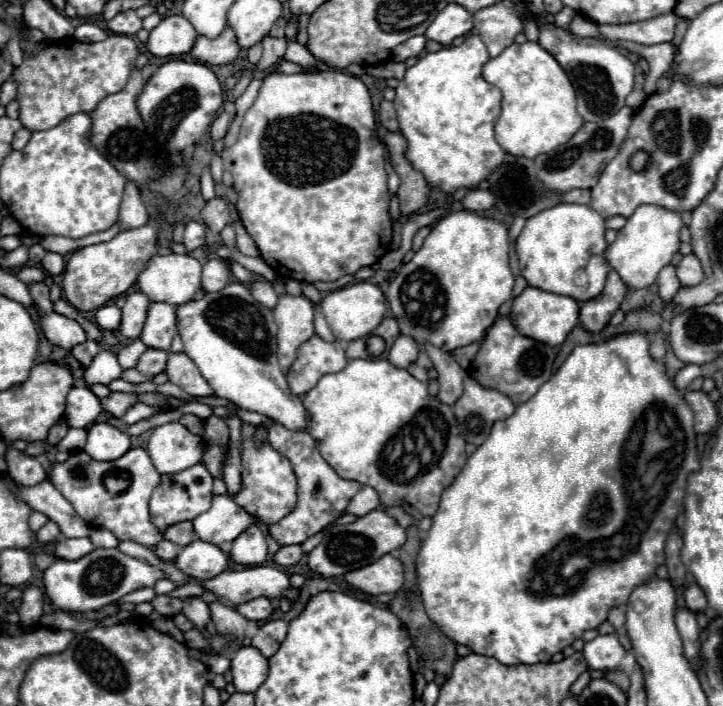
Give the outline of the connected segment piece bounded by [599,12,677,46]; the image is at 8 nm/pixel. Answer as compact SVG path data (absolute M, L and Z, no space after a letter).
M665 14L651 20L635 22L635 24L621 24L621 26L599 26L601 40L617 42L617 40L633 40L645 46L661 44L673 40L673 30L677 24L677 16Z

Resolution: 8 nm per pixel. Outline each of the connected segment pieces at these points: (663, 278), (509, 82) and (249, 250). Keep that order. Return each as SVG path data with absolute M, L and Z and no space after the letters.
M667 264L661 272L659 272L659 278L657 278L657 286L659 286L659 296L663 298L663 302L671 300L673 294L681 288L677 276L675 276L675 266Z
M523 42L507 46L483 66L483 78L503 94L503 110L495 122L495 140L515 156L535 158L571 140L583 126L575 108L575 88L561 64L539 44Z
M239 226L239 234L237 234L237 248L241 254L247 254L247 256L259 256L259 250L257 246L253 244L251 236L245 232L243 226Z

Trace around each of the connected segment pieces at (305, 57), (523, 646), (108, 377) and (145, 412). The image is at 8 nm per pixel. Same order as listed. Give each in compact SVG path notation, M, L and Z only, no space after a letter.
M289 40L289 42L287 42L285 60L297 62L297 64L301 64L301 66L305 66L305 68L317 66L317 60L315 60L315 56L309 52L309 48L307 48L305 44L299 44L297 40Z
M623 334L623 336L615 336L613 340L605 342L605 344L597 344L597 346L577 346L569 358L563 362L563 366L537 390L537 394L527 400L525 404L519 404L515 414L505 418L505 420L499 420L497 424L493 424L491 428L491 434L489 438L467 458L467 464L463 466L463 470L459 472L459 476L455 478L455 482L441 494L441 502L439 502L439 508L433 516L433 524L431 528L427 530L425 534L425 540L421 544L421 550L417 554L417 560L415 560L415 568L417 568L417 582L419 582L419 590L421 590L421 598L423 598L423 604L425 604L425 612L427 616L443 630L445 636L449 636L453 642L457 644L463 644L467 648L471 648L471 652L475 654L483 654L483 656L491 656L491 658L497 658L501 664L537 664L537 662L547 662L551 660L553 654L557 652L563 652L567 646L571 646L571 642L575 638L581 638L581 634L589 628L599 628L605 620L607 620L607 614L613 606L623 606L627 604L629 600L629 594L649 582L651 578L655 578L655 570L659 564L665 562L665 554L663 554L663 546L665 546L665 540L667 540L667 532L671 530L677 514L679 514L679 508L683 504L683 498L685 498L685 484L687 484L687 476L695 470L699 470L699 458L697 458L697 434L693 430L693 412L691 408L685 404L683 400L683 394L681 390L677 390L673 386L673 382L665 376L665 366L663 362L655 362L651 356L649 356L649 338L643 336L643 334Z
M101 350L93 358L93 362L85 368L83 378L85 378L87 386L93 386L93 384L109 384L111 380L121 378L121 372L123 372L123 368L119 366L117 356L111 350Z
M135 404L135 406L131 406L125 414L123 414L123 422L125 424L135 424L135 422L139 422L139 420L145 420L145 418L149 418L149 416L153 416L153 414L157 414L159 412L159 408L157 406L147 406L147 404Z

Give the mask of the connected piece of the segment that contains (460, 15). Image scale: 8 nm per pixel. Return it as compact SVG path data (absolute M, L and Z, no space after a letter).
M449 4L445 10L437 14L433 24L427 28L425 38L435 40L443 46L451 46L455 38L465 36L471 30L473 30L473 16L459 4Z

